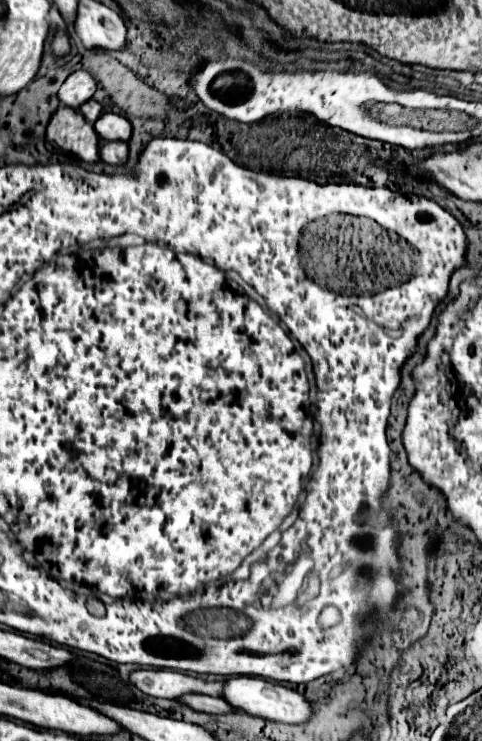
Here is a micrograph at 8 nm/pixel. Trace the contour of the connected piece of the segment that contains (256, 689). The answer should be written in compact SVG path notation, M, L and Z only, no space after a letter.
M230 677L224 683L224 701L228 701L228 705L232 705L236 711L244 711L252 717L260 717L266 721L282 721L282 723L304 723L310 719L312 709L310 703L296 691L278 685L278 683L270 683L258 677Z

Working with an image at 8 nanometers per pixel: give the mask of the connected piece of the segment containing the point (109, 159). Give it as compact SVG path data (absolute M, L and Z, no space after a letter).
M106 141L100 145L100 157L108 165L122 165L128 159L128 145L122 141Z

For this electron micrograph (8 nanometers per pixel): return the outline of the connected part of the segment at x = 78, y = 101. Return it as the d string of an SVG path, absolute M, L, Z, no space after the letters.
M74 71L60 87L58 99L62 105L80 111L80 105L92 99L96 93L96 81L88 71Z

